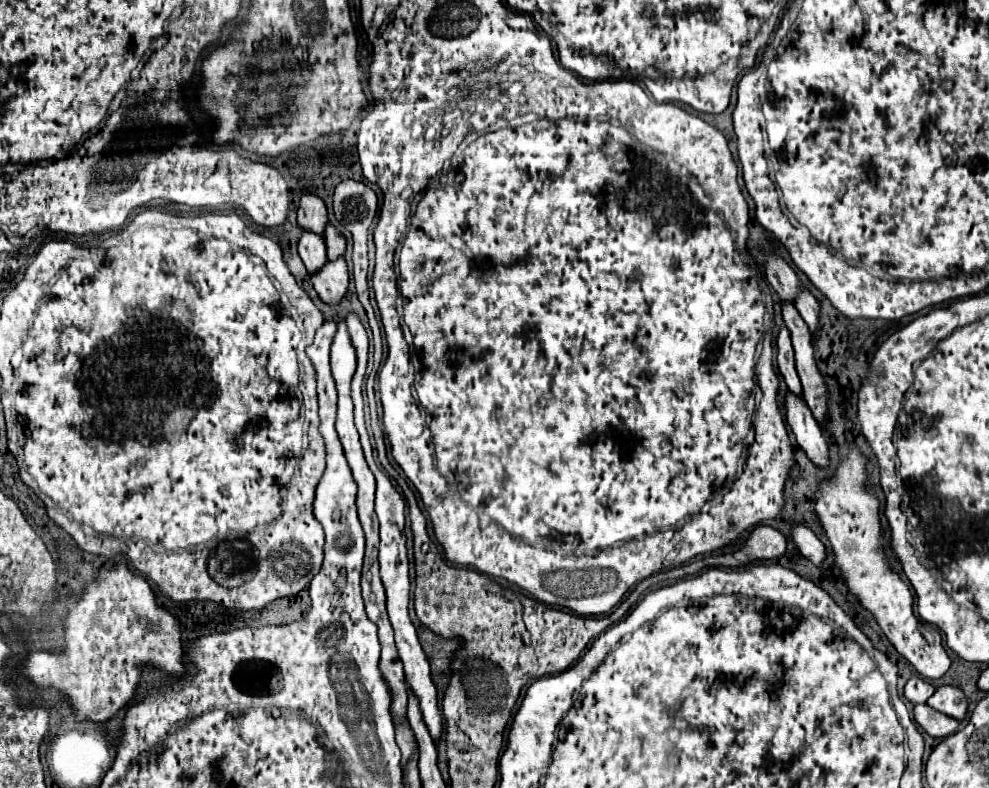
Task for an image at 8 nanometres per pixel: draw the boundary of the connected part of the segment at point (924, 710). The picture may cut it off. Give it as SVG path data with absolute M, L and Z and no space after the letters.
M915 705L913 717L921 725L921 729L931 737L947 737L959 727L959 721L931 709L929 705Z

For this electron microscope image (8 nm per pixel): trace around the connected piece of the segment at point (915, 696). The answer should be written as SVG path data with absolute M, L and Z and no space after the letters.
M911 677L905 683L905 699L911 703L927 703L927 699L933 691L935 691L935 687L921 677Z

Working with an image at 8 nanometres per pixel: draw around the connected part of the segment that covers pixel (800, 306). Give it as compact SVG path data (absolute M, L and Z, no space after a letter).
M803 289L799 299L795 301L795 307L797 307L799 315L803 317L803 321L807 323L809 331L815 335L815 331L819 329L819 303L817 303L817 299L809 291Z

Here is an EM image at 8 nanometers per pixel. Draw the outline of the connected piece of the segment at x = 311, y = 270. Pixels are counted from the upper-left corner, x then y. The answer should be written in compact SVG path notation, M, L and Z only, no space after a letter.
M303 231L301 241L299 241L299 255L301 255L301 259L303 259L305 267L307 267L307 273L315 275L315 271L319 271L327 263L323 237Z

